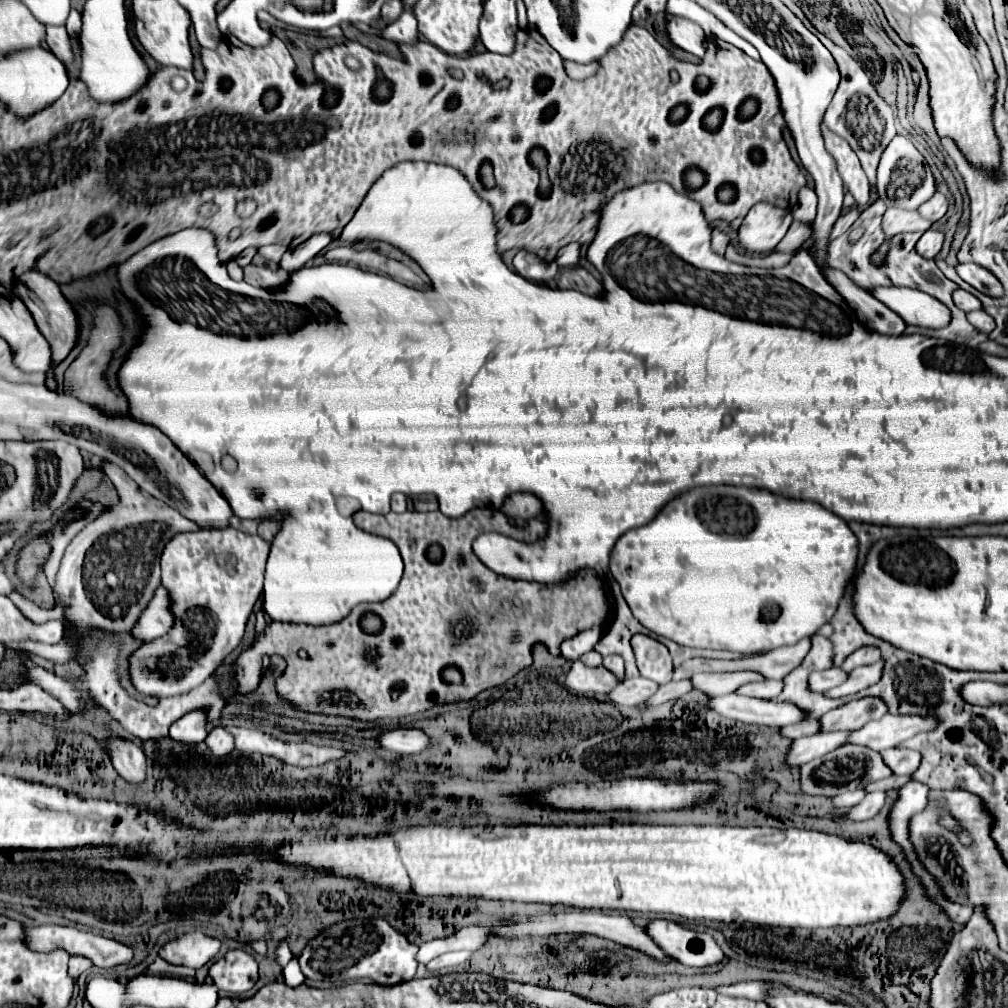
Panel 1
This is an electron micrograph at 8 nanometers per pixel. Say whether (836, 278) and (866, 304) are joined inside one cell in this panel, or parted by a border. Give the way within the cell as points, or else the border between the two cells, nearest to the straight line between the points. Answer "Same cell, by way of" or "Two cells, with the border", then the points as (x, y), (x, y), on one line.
Same cell, by way of (851, 292)

